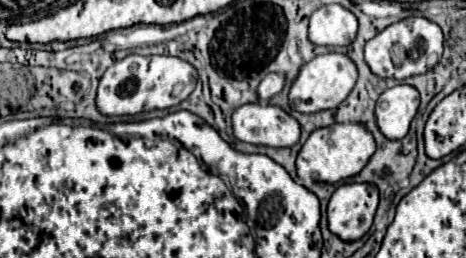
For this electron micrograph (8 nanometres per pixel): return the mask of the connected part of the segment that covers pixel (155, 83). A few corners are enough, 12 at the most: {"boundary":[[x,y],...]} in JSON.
{"boundary":[[128,55],[106,69],[104,115],[168,109],[196,87],[192,63]]}

